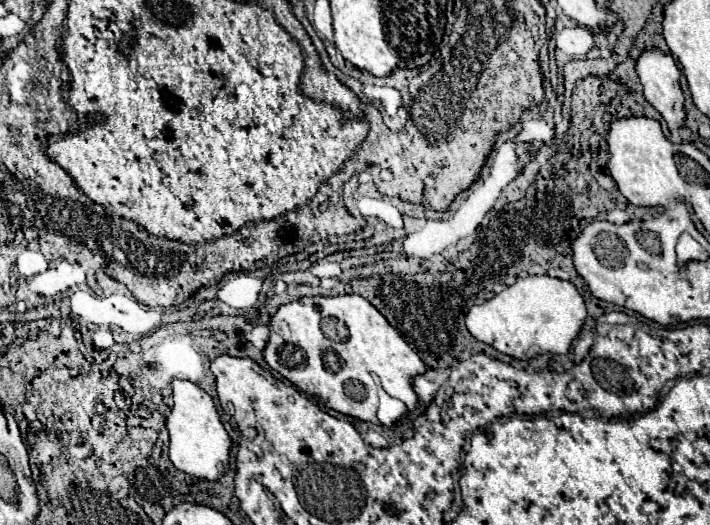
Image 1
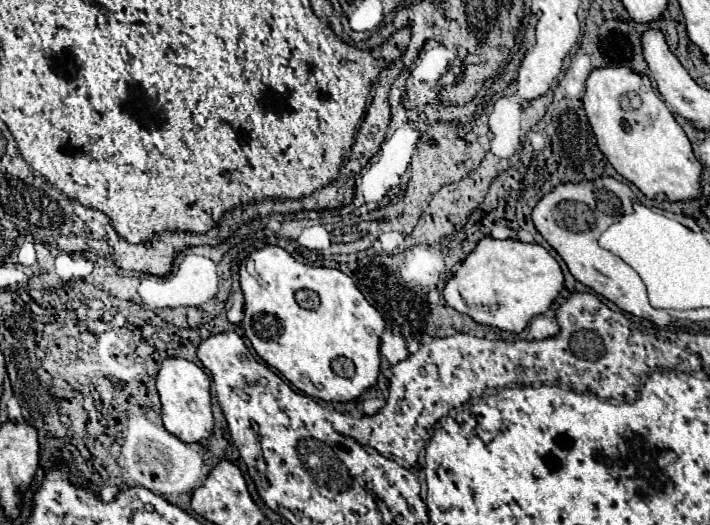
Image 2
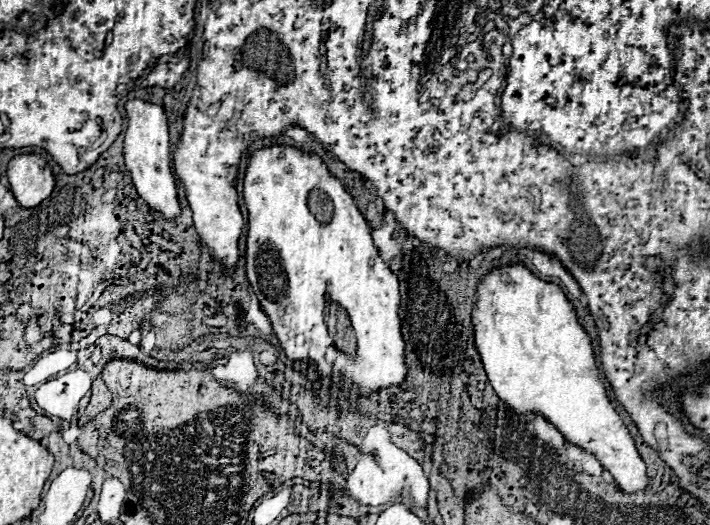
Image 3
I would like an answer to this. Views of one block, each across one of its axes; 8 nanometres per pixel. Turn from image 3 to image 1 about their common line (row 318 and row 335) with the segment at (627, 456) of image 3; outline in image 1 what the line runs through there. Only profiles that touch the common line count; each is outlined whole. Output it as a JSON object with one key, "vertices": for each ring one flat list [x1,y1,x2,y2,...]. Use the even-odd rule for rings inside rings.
{"vertices":[[526,276,496,294,484,306,474,306,466,316,470,334,518,360,530,360,540,354,568,354,586,320,586,306,576,286,550,276]]}

